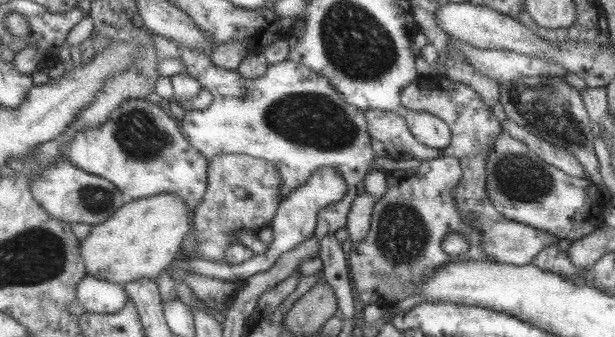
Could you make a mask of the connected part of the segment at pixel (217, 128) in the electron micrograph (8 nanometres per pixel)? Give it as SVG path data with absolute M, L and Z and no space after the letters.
M190 46L180 48L181 56L187 71L194 75L205 88L214 93L215 101L210 108L204 110L191 110L180 121L182 131L210 159L218 157L222 153L246 153L263 158L278 164L282 170L286 184L282 185L282 197L288 199L292 192L296 192L318 173L322 167L336 167L344 173L348 181L348 196L344 201L336 202L328 206L322 213L317 229L317 238L321 243L321 256L325 264L324 278L337 290L340 299L341 315L357 319L356 294L354 284L352 286L352 268L348 262L348 254L342 246L342 242L336 238L338 230L348 229L349 217L352 213L354 203L360 194L369 192L366 186L366 178L373 172L376 162L376 150L374 150L374 138L370 132L367 111L358 108L354 103L346 100L345 94L334 86L334 83L322 73L314 70L311 66L286 60L274 63L270 66L268 74L260 78L246 78L239 70L226 69L216 65L208 53Z

